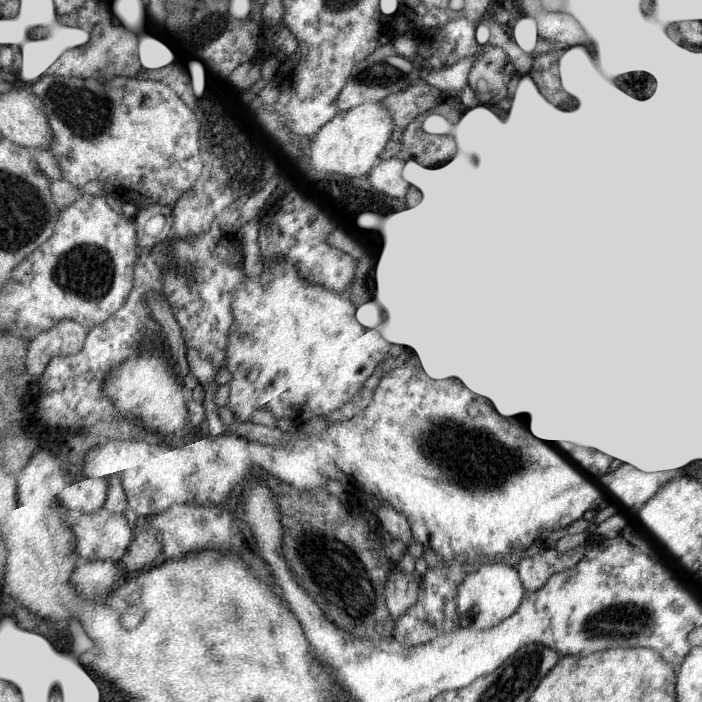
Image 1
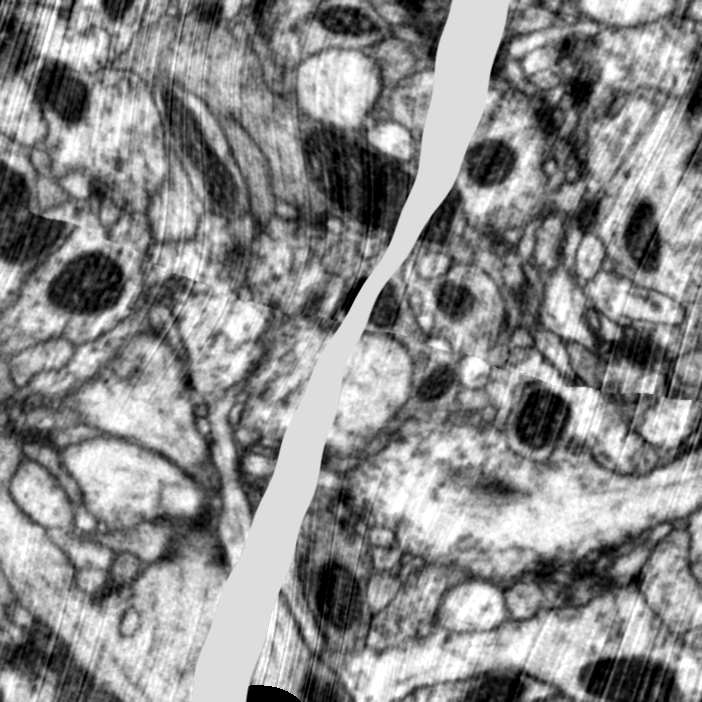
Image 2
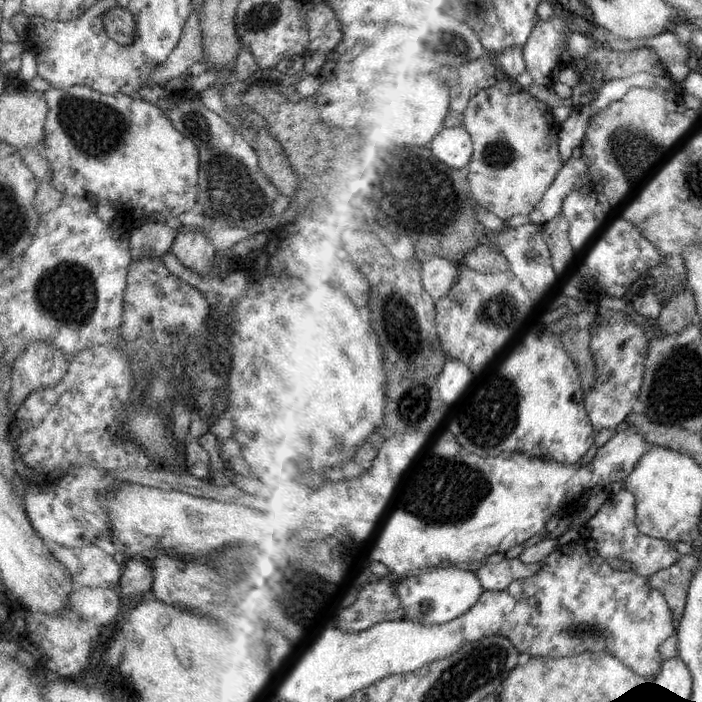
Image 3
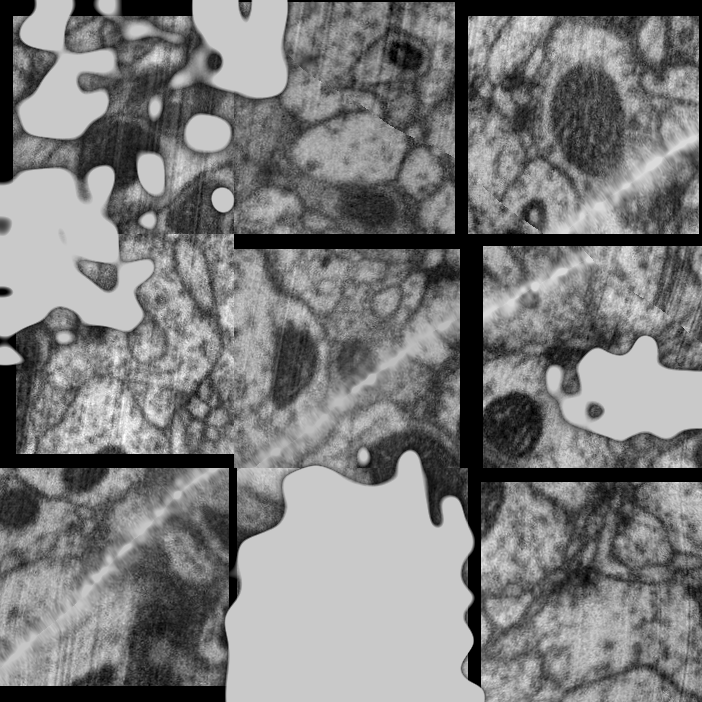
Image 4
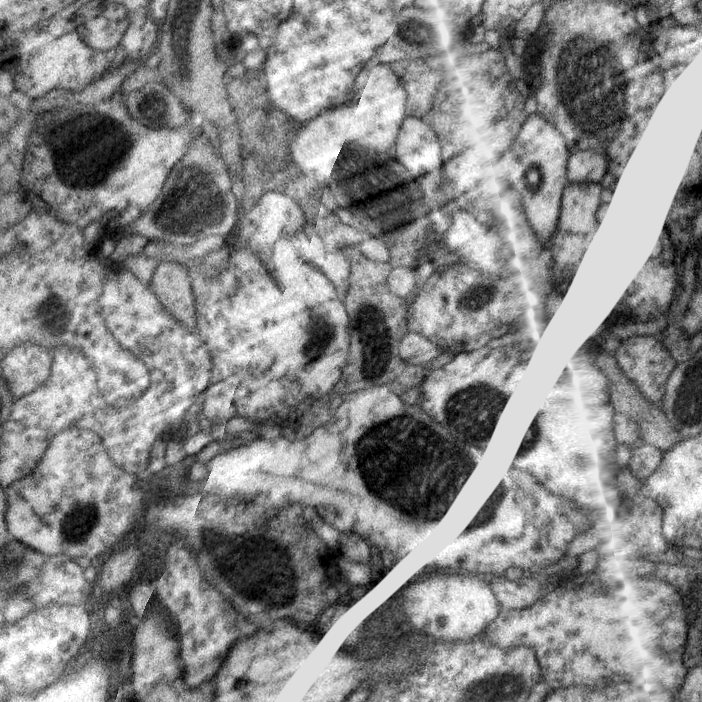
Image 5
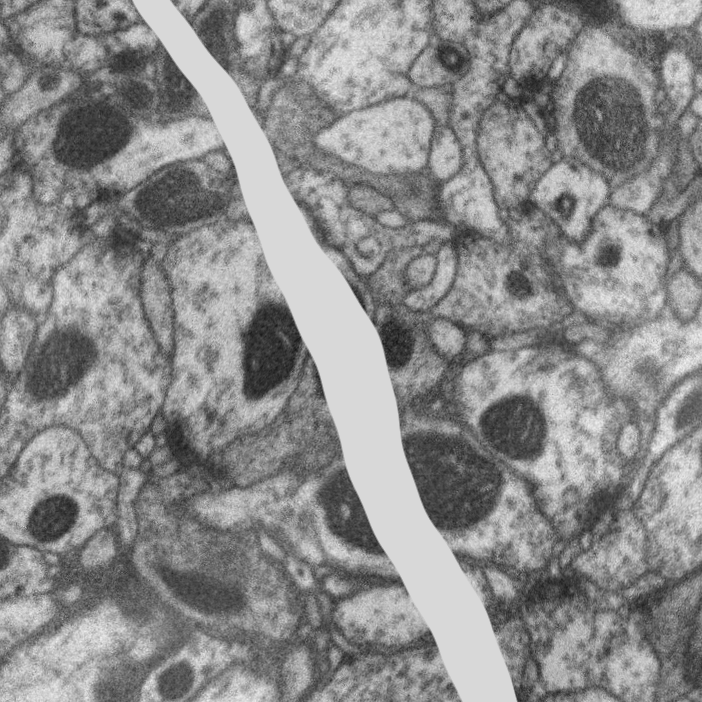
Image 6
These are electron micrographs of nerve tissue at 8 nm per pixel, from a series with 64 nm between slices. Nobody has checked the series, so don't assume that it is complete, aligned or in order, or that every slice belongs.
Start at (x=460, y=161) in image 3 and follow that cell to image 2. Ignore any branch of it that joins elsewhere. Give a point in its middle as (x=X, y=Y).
(x=394, y=140)

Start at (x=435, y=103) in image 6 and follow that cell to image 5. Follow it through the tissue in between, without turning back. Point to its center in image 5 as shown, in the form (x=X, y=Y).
(x=422, y=78)

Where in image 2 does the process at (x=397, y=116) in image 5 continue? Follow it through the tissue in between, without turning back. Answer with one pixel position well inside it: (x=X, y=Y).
(x=329, y=92)

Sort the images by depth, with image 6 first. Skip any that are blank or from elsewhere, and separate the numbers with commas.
6, 4, 5, 3, 1, 2

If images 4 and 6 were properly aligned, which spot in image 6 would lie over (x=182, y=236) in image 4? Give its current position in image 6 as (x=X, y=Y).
(x=149, y=252)

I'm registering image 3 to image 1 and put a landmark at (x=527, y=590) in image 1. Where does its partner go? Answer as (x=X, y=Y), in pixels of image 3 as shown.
(x=490, y=591)

